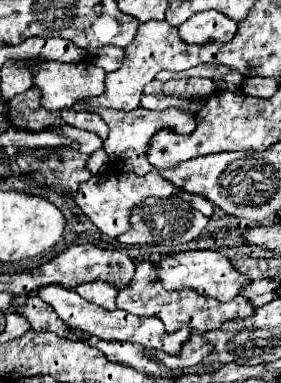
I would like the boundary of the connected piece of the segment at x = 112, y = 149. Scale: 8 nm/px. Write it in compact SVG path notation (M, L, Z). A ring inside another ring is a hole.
M92 108L94 114L102 116L102 120L110 126L110 136L104 142L104 150L110 156L112 166L116 166L118 170L124 172L134 172L138 176L144 176L146 172L154 170L146 159L146 150L148 142L153 135L161 129L172 128L178 134L190 134L196 128L196 120L192 114L176 110L176 108L168 108L162 112L154 112L154 110L144 110L144 108L136 108L134 112L120 112L120 110L106 110L106 108Z

